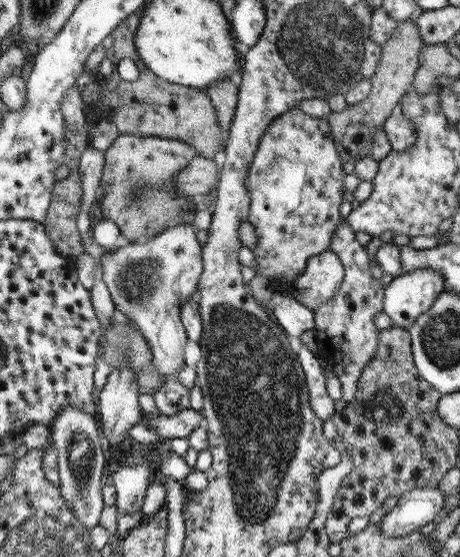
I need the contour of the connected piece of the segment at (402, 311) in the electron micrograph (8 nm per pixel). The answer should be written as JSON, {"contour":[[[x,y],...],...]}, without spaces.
{"contour":[[[416,269],[392,279],[385,288],[384,311],[395,326],[409,329],[444,290],[439,270]]]}

